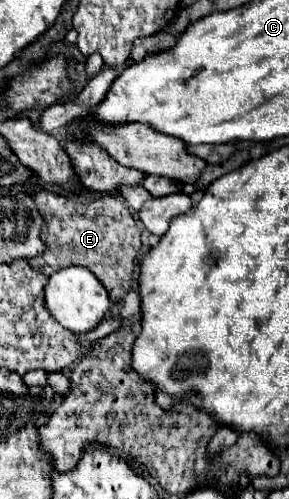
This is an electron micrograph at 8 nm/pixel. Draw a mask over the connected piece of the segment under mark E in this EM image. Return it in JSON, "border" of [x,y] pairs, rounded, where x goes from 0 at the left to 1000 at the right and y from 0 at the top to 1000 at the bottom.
{"border":[[[156,379],[128,383],[114,399],[149,435],[156,507],[142,507],[135,515],[100,515],[93,527],[121,543],[142,543],[156,551],[246,531],[301,535],[356,567],[384,603],[426,599],[453,575],[467,515],[488,503],[488,463],[467,451],[467,439],[453,435],[439,411],[412,407],[391,395],[280,407]]]}

